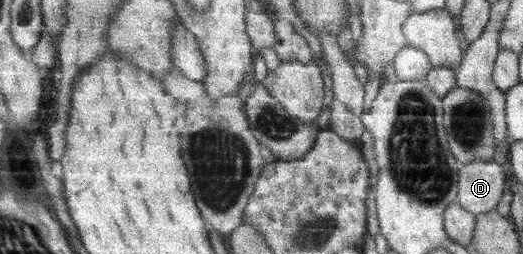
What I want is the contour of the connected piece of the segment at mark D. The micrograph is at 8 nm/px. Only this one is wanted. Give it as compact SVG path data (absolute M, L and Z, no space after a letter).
M477 159L462 165L459 173L459 196L456 201L478 215L495 210L504 197L506 173L498 162Z

